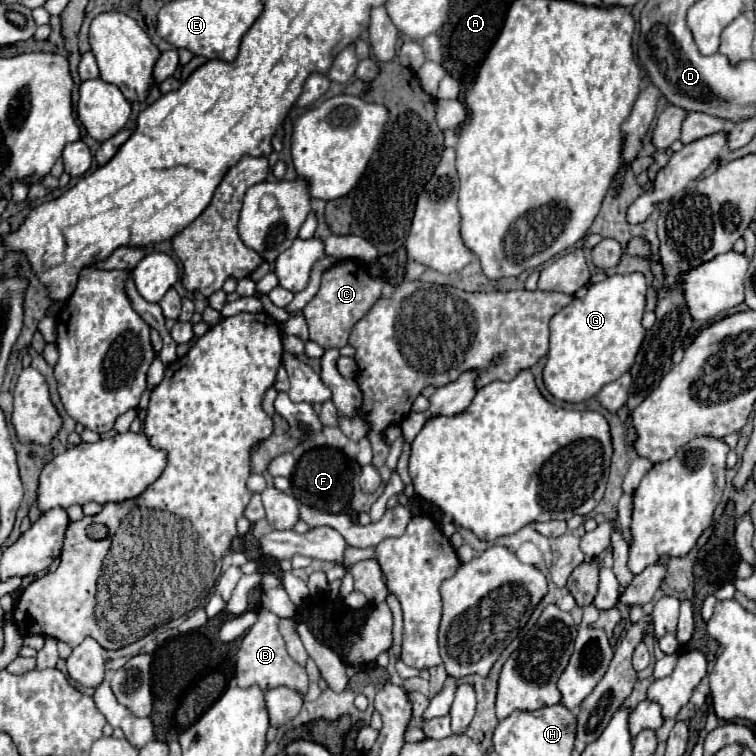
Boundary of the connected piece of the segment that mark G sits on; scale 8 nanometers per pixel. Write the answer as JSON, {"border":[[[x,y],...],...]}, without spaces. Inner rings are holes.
{"border":[[[642,273],[610,275],[602,283],[590,285],[588,293],[582,299],[574,297],[570,305],[566,305],[550,319],[550,351],[544,367],[544,383],[556,399],[566,403],[582,403],[594,397],[604,385],[622,377],[632,367],[634,357],[646,333],[642,327],[642,315],[646,305],[644,295],[646,295],[646,279]]]}

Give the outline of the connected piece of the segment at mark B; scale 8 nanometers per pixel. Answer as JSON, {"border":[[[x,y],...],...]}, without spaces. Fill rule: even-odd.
{"border":[[[262,609],[258,613],[258,621],[252,625],[252,629],[244,635],[238,659],[236,659],[236,675],[234,675],[238,687],[250,687],[258,685],[262,691],[268,691],[272,687],[292,687],[300,693],[306,693],[308,689],[308,675],[302,665],[298,665],[286,651],[286,643],[278,631],[278,615]]]}

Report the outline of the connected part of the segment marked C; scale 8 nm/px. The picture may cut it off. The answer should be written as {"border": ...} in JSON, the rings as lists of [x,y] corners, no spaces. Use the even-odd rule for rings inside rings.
{"border":[[[340,259],[338,263],[334,263],[330,269],[322,273],[320,291],[302,309],[310,329],[310,339],[324,349],[330,349],[330,347],[340,349],[348,345],[350,331],[354,329],[358,319],[362,319],[370,311],[370,307],[382,297],[384,285],[386,285],[386,277],[368,275],[364,265],[356,259]]]}

